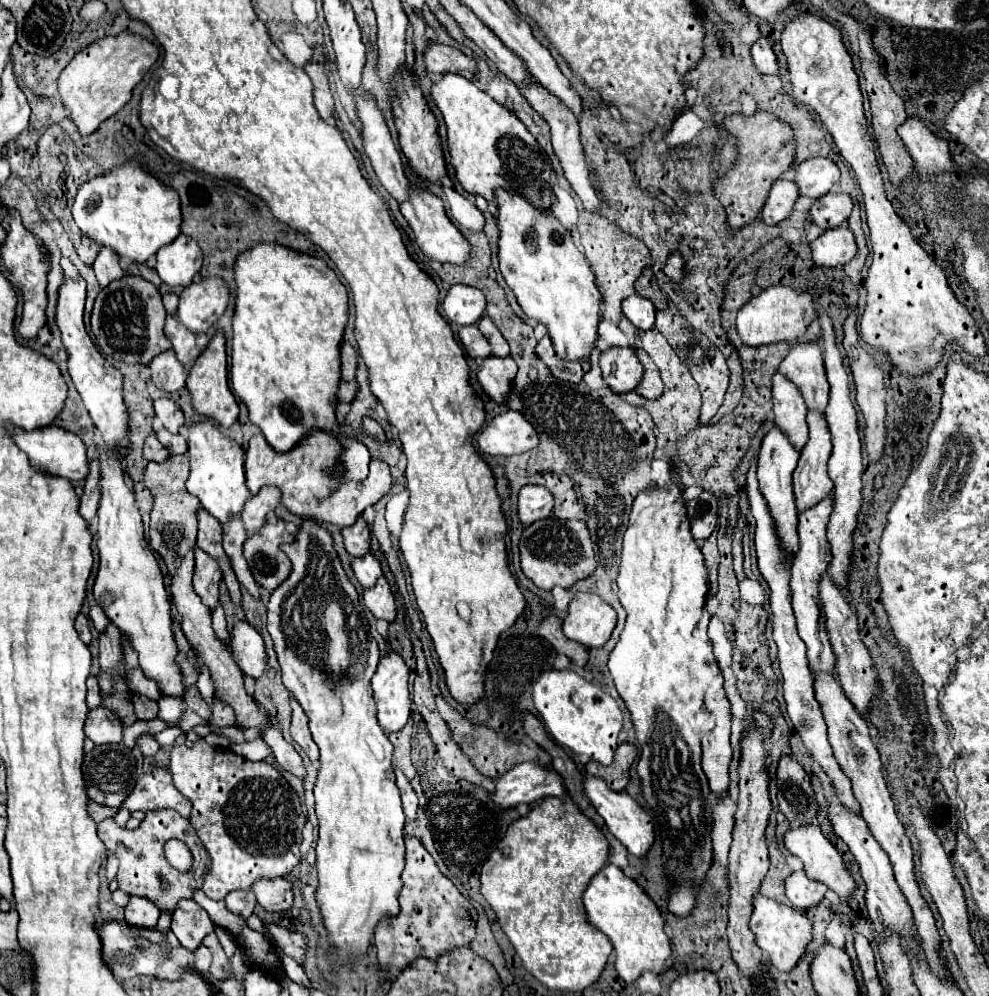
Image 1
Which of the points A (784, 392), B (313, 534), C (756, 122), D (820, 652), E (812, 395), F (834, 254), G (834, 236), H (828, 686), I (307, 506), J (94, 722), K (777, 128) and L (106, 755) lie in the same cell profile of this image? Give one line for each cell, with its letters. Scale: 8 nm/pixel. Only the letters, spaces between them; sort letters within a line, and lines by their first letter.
A
B
C K
D
E
F G
H
I
J
L

